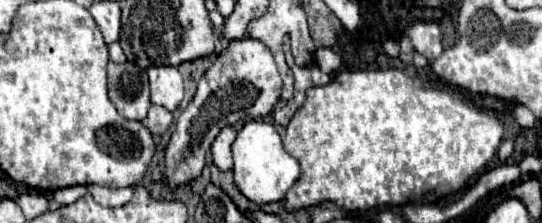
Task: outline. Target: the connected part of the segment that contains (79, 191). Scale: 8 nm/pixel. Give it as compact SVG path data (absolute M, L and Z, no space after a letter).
M73 185L73 187L63 187L63 189L55 189L53 197L59 205L69 205L75 203L79 197L83 197L87 193L87 187L83 185Z

